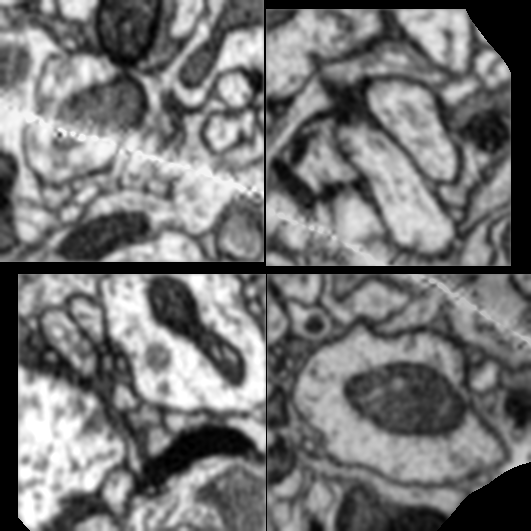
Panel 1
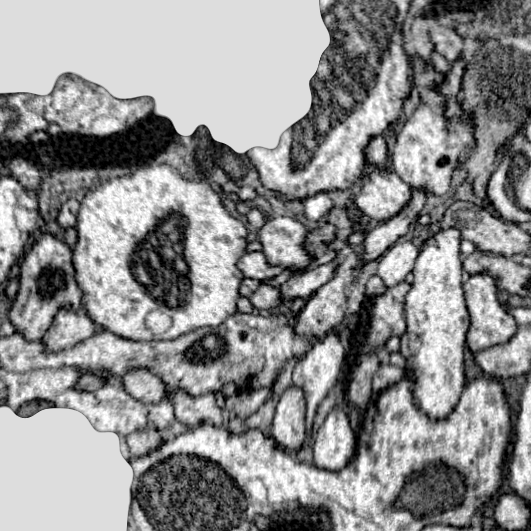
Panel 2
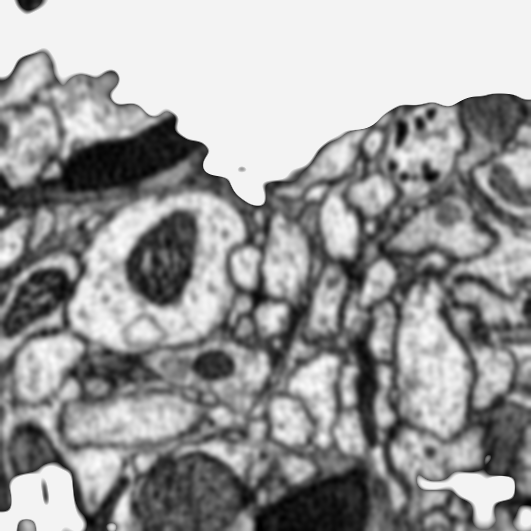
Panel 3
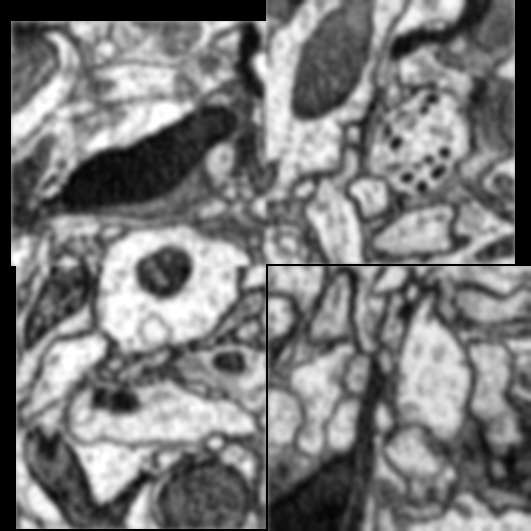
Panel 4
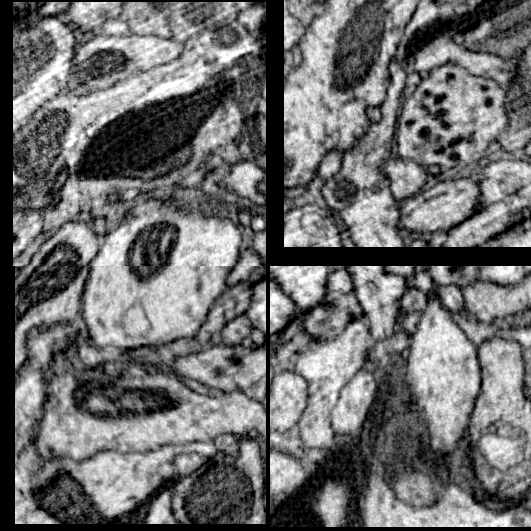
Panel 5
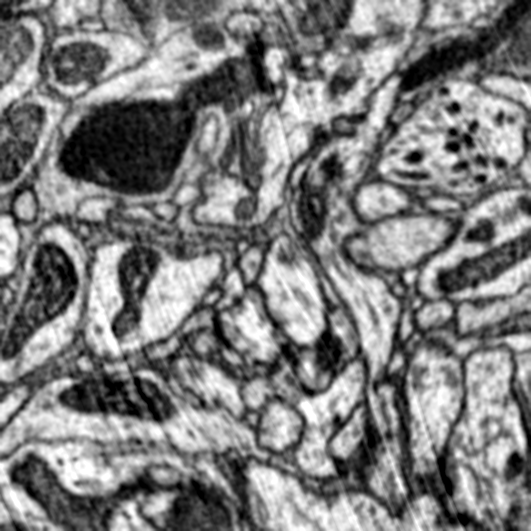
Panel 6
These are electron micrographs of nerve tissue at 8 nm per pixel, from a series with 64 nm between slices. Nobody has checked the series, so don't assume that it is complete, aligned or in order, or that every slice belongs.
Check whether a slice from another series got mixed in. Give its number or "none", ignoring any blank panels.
none

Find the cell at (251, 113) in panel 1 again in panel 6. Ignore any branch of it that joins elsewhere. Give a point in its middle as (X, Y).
(281, 428)

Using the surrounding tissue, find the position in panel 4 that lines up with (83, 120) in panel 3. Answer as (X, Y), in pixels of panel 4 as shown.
(87, 136)

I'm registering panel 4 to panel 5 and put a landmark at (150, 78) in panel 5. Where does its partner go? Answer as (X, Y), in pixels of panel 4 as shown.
(139, 105)

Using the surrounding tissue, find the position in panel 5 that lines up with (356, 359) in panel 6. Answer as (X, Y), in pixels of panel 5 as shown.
(361, 318)

